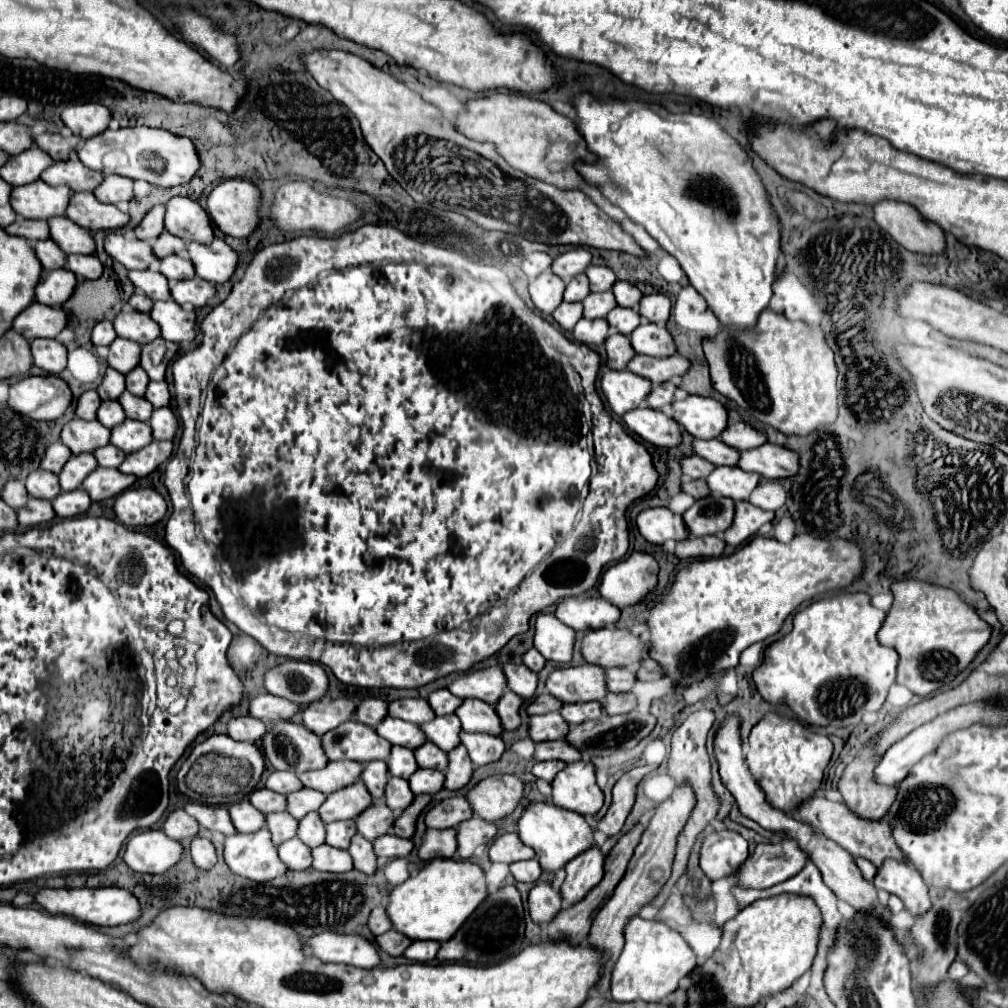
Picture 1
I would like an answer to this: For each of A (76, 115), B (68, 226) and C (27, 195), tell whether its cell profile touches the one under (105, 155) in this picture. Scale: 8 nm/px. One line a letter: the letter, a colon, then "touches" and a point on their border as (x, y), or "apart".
A: touches (95, 135)
B: apart
C: apart

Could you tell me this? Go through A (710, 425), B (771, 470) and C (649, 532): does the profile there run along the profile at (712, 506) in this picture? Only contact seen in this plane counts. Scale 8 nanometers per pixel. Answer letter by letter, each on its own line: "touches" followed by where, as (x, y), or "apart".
A: apart
B: apart
C: touches (685, 524)

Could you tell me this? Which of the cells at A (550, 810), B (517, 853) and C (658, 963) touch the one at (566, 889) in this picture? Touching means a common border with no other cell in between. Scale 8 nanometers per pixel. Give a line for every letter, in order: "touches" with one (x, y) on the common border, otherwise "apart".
A: touches (578, 855)
B: apart
C: apart

